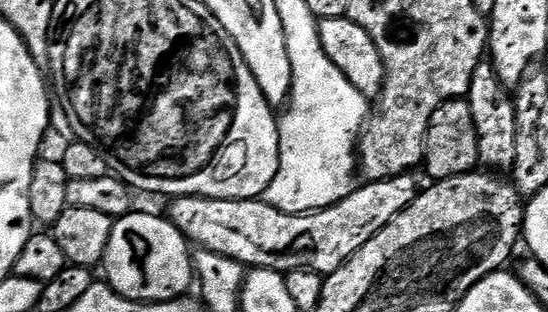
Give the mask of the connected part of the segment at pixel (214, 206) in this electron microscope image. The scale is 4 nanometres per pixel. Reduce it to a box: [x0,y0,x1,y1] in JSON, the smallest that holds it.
[168,175,420,274]

